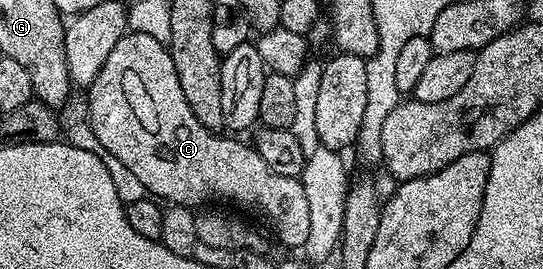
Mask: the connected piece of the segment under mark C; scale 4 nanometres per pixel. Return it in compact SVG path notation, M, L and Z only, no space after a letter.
M131 31L125 33L122 39L118 39L118 43L114 43L114 51L106 55L106 63L102 63L97 77L87 87L86 94L86 121L91 125L94 135L98 135L98 143L102 143L102 147L106 147L106 151L110 151L110 155L114 155L114 159L118 159L118 163L126 167L126 171L132 172L153 198L164 203L189 207L204 207L209 203L229 201L230 204L237 205L232 206L237 210L249 209L250 212L265 217L272 224L272 229L282 244L299 248L306 243L310 214L301 178L270 171L262 155L258 155L251 144L243 145L232 138L235 136L221 135L202 127L202 123L194 119L194 111L190 111L186 95L182 95L182 83L178 83L178 71L174 71L174 59L168 53L165 42L154 39L154 35Z

